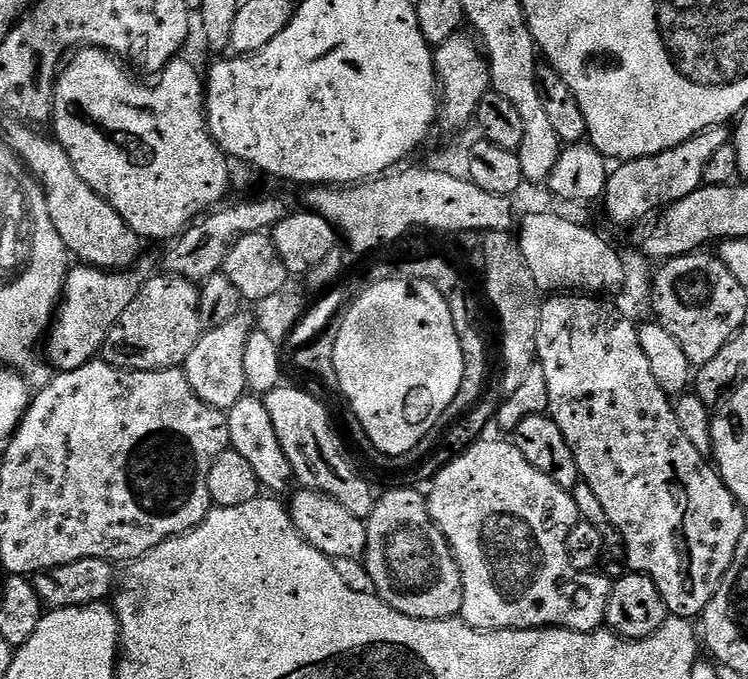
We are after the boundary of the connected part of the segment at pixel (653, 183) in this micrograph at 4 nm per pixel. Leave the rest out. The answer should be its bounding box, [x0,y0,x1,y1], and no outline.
[602,127,730,224]

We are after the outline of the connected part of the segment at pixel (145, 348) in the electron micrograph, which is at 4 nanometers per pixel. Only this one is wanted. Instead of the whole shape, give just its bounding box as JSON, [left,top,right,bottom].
[102,275,202,372]

